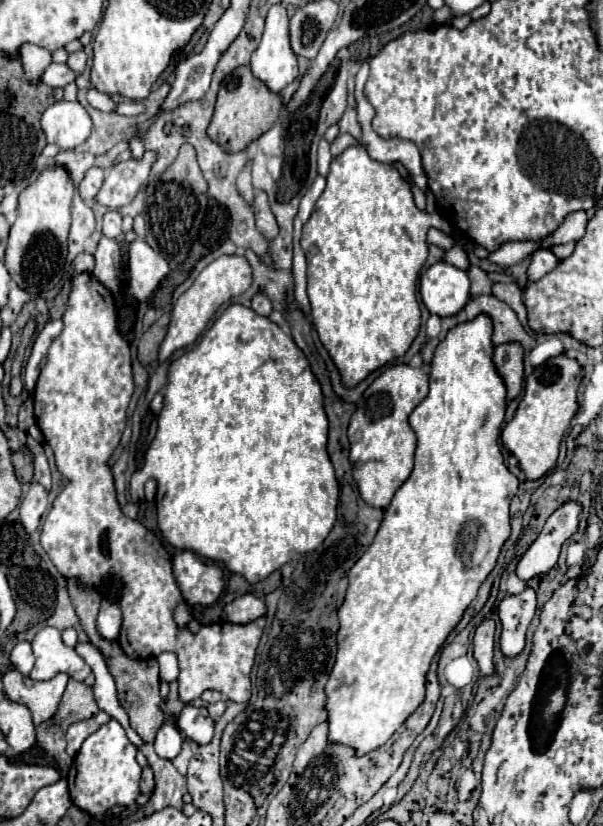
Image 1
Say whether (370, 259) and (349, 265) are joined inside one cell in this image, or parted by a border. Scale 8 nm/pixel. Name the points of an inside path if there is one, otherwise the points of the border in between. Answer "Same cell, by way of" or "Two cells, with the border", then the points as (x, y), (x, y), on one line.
Same cell, by way of (355, 266)

